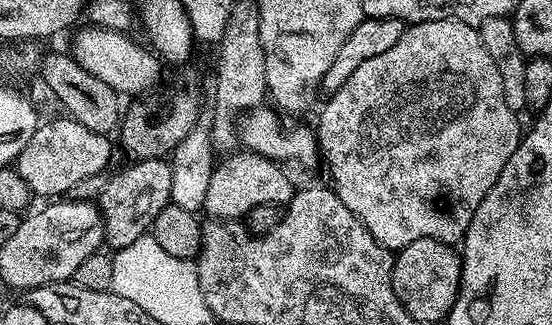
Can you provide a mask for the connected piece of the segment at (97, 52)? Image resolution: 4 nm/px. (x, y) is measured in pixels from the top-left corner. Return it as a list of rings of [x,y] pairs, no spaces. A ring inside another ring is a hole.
[[[87,25],[84,31],[79,31],[75,35],[75,48],[73,48],[75,60],[85,69],[89,69],[93,77],[105,81],[105,85],[119,92],[120,96],[138,97],[150,92],[160,82],[158,79],[161,59],[154,50],[134,43],[131,37],[130,34],[111,31],[107,27]]]

